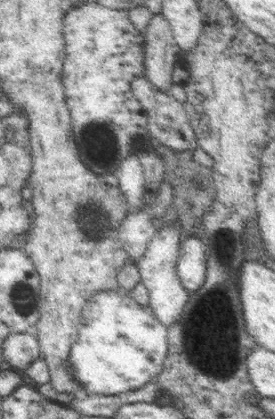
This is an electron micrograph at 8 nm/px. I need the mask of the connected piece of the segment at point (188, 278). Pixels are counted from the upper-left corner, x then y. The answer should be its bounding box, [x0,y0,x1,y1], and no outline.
[176,236,207,292]

